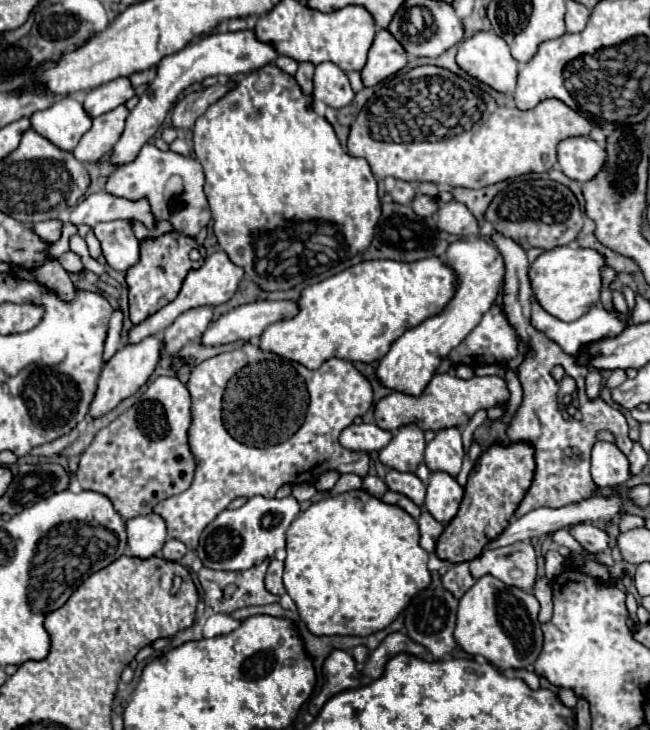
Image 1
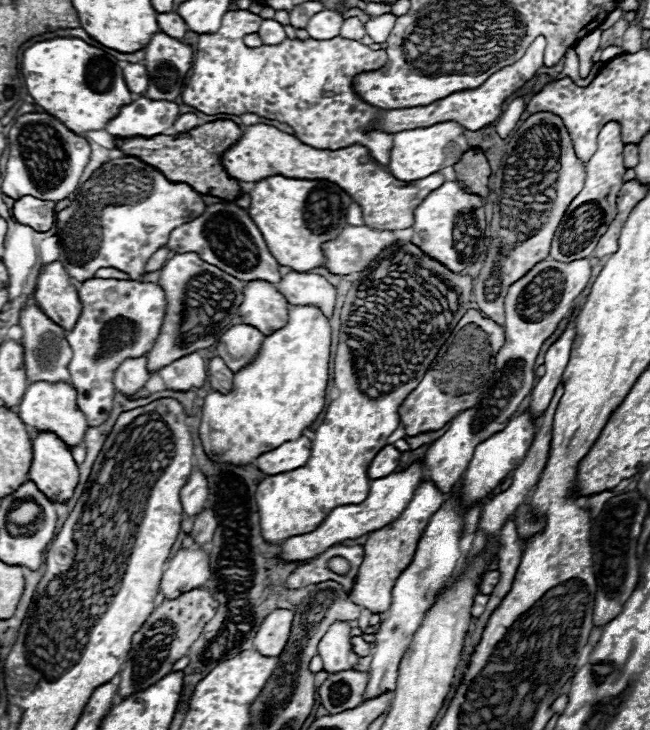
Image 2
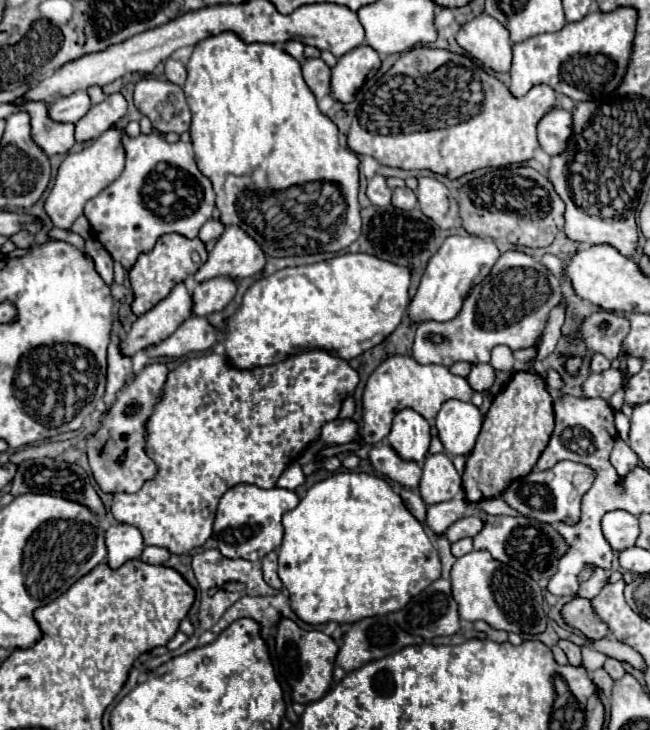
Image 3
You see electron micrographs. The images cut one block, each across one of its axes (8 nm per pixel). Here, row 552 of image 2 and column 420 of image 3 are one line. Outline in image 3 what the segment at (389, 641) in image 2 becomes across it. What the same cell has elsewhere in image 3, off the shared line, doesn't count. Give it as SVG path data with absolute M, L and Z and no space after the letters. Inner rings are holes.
M404 408L394 416L388 442L404 460L424 460L430 448L430 440L430 424L416 410Z

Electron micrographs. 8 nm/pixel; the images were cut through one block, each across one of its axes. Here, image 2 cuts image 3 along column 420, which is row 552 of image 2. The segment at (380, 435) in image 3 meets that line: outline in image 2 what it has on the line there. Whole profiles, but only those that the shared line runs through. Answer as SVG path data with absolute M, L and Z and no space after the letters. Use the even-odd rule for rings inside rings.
M422 478L418 488L414 490L412 500L408 502L404 512L400 514L400 518L396 518L394 522L390 522L388 526L384 526L380 530L370 532L370 536L364 544L364 560L360 564L354 588L350 590L352 602L368 608L374 614L388 610L388 606L392 602L392 588L394 588L398 576L410 566L414 552L418 548L420 536L422 536L430 516L436 514L436 510L442 504L444 504L444 494L434 486L434 482L430 478Z

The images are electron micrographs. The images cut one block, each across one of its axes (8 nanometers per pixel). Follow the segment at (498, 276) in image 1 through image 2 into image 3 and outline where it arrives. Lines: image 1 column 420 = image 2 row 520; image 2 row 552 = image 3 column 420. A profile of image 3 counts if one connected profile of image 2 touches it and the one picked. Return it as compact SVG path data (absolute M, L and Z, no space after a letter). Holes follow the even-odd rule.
M448 236L426 266L418 292L408 308L410 318L414 322L422 322L422 320L446 322L454 318L460 312L462 302L468 296L474 282L478 280L478 276L482 274L482 278L486 278L498 256L500 252L492 240L484 240L478 236Z

